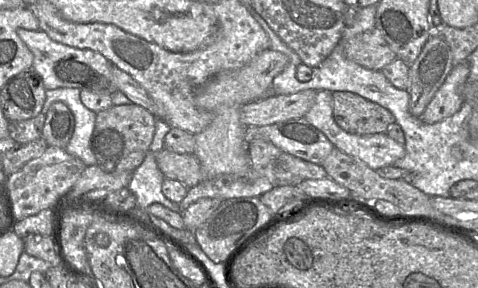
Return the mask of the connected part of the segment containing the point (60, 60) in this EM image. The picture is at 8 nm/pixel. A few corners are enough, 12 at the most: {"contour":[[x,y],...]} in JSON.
{"contour":[[18,29],[46,90],[117,92],[101,54]]}

